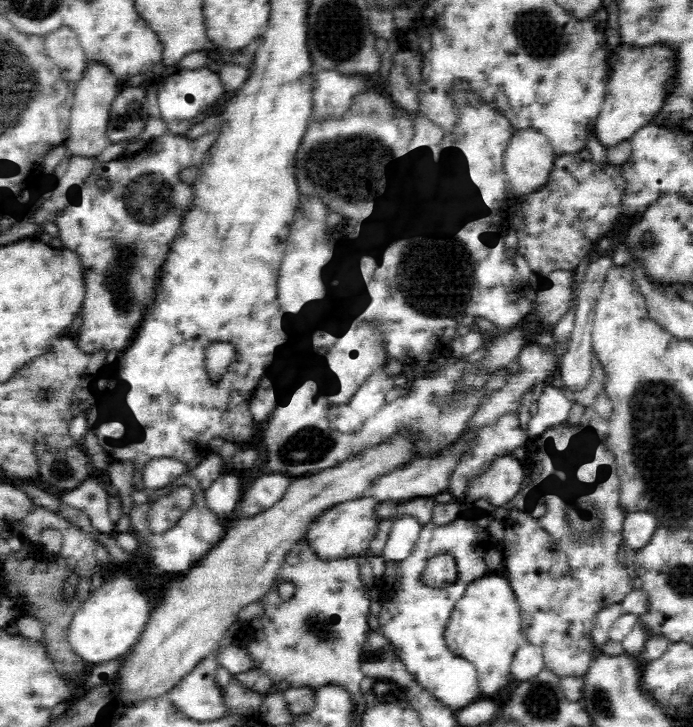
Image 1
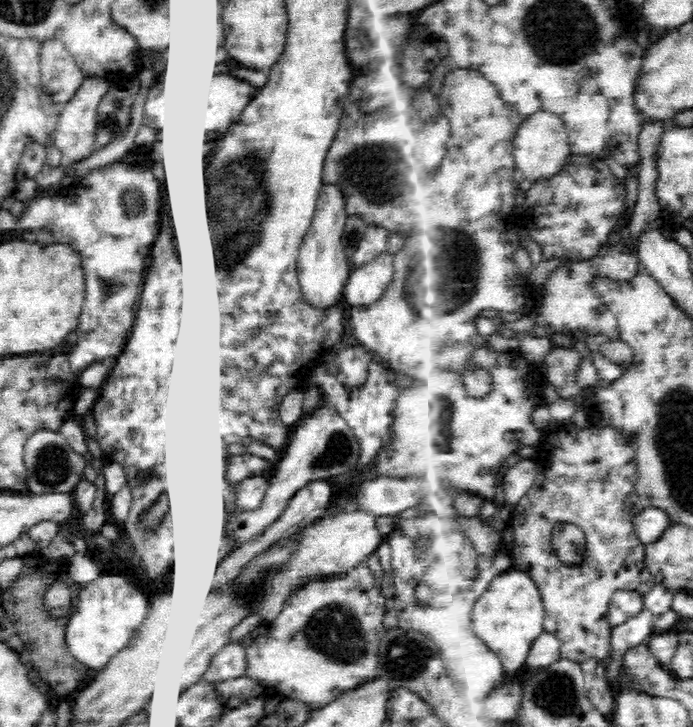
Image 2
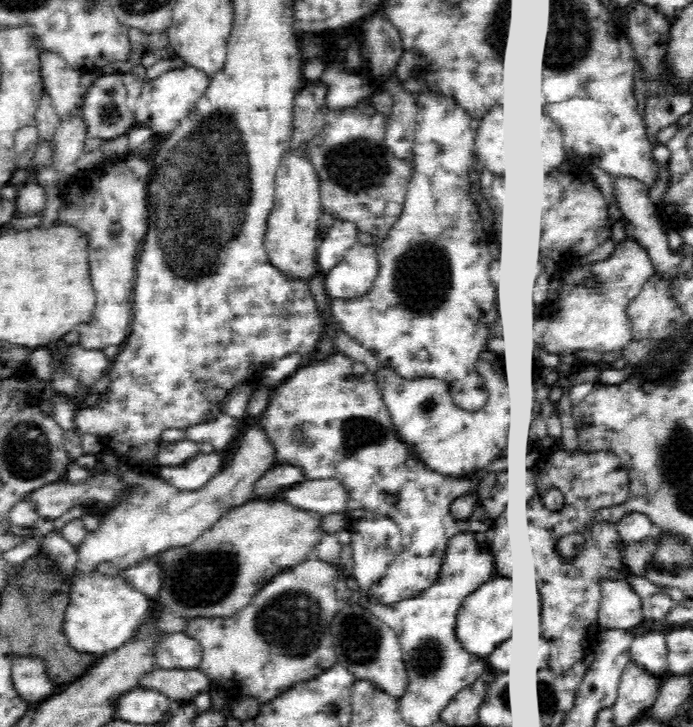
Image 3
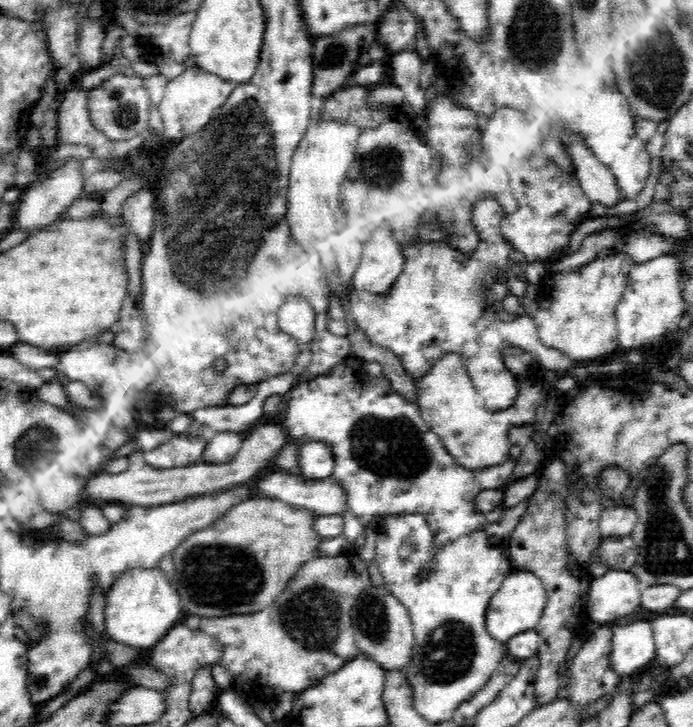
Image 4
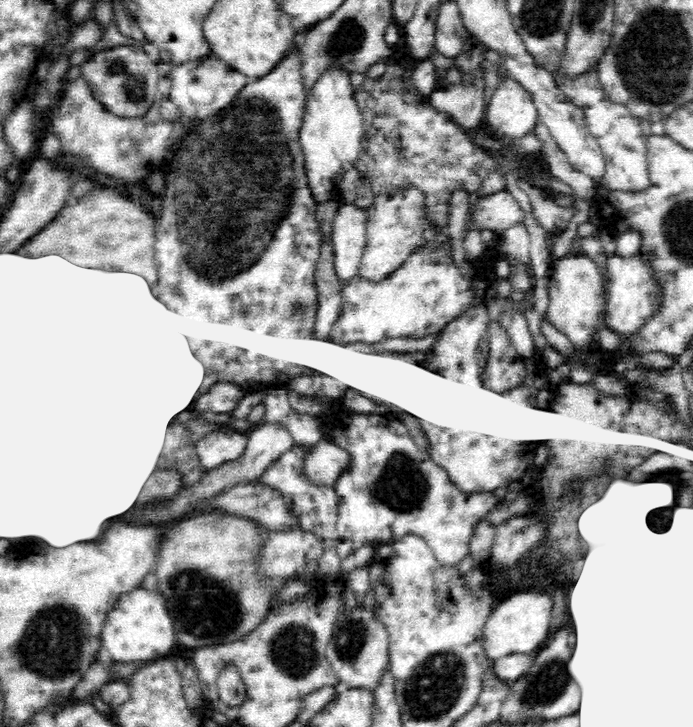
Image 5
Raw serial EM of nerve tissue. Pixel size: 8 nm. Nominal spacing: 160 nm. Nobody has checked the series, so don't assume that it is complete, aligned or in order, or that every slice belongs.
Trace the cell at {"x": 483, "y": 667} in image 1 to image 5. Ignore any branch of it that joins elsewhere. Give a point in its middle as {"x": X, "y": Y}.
{"x": 520, "y": 623}

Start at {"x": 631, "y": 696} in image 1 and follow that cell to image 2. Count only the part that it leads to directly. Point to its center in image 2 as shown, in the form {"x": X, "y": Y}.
{"x": 667, "y": 719}

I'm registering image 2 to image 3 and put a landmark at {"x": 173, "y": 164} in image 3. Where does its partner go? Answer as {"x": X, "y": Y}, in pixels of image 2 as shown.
{"x": 214, "y": 172}

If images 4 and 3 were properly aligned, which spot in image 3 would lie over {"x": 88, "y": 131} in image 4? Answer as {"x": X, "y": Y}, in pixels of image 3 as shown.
{"x": 76, "y": 127}

